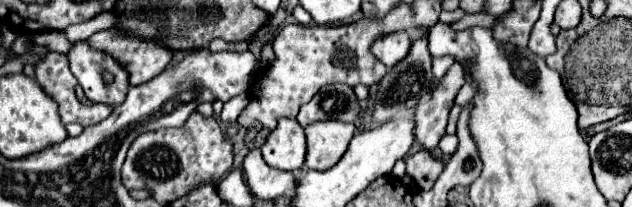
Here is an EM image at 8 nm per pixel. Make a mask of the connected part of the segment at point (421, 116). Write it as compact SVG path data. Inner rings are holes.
M456 62L446 72L446 76L438 82L438 88L432 92L432 98L426 104L416 106L414 134L416 140L426 150L436 148L440 138L444 136L448 124L448 112L460 88L462 88L462 66Z

